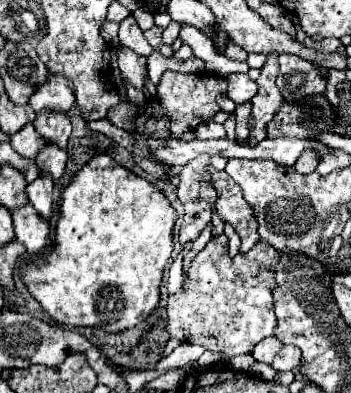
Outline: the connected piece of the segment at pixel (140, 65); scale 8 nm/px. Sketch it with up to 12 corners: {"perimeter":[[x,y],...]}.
{"perimeter":[[119,46],[119,70],[137,90],[145,90],[147,58]]}

